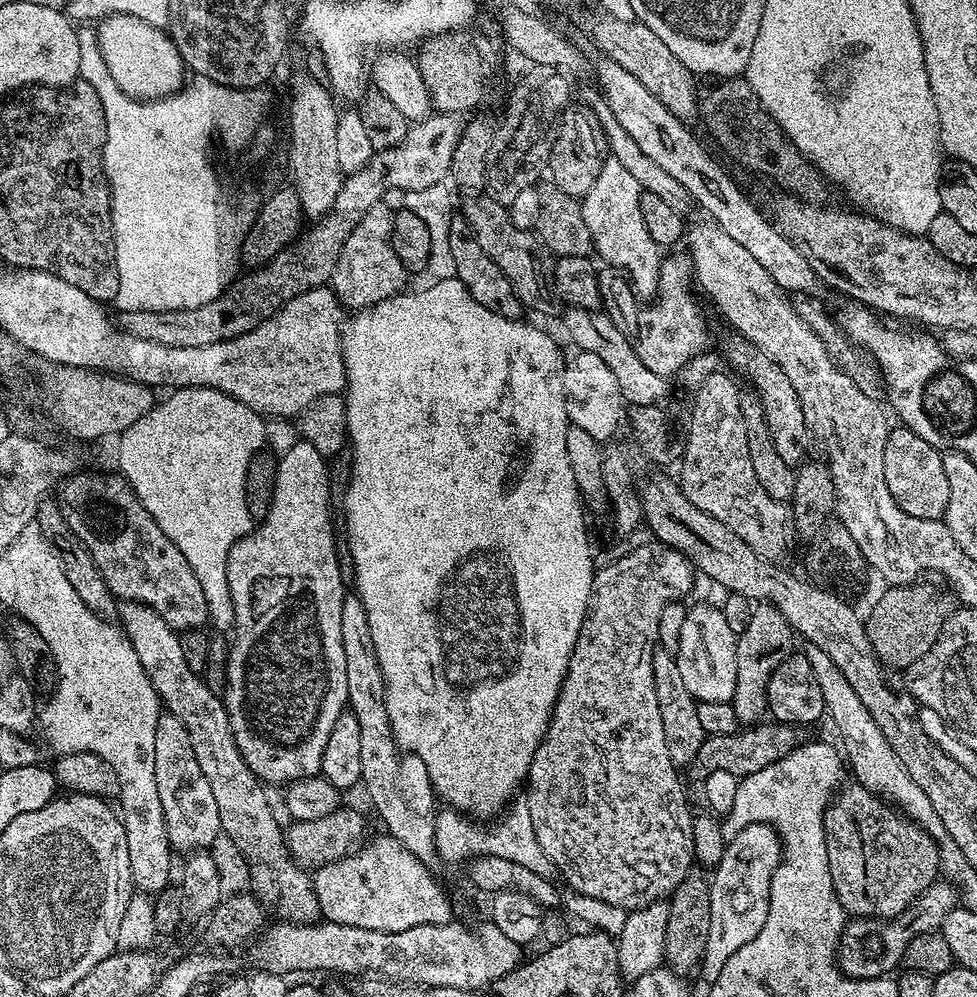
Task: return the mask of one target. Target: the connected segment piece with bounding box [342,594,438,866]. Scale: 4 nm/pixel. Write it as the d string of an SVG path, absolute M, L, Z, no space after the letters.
M356 594L345 595L342 602L342 654L346 654L347 707L358 718L359 736L362 737L362 788L368 791L368 800L376 807L386 832L410 850L419 862L435 865L438 857L434 822L438 797L426 762L417 756L405 754L396 743L390 726L390 714L386 710L386 686L382 666L378 666L378 650L374 650L374 637L370 634L368 611Z

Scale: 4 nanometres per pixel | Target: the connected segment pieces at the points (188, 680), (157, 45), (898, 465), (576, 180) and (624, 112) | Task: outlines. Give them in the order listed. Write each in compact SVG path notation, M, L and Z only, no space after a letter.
M135 602L121 603L118 620L150 678L159 703L176 716L178 722L186 726L186 734L190 734L194 758L198 758L198 766L202 766L202 774L206 774L206 782L210 782L210 791L218 805L221 833L229 836L233 846L248 859L248 872L252 875L251 895L265 909L272 911L273 908L281 921L294 924L319 921L322 913L313 877L294 861L289 852L285 829L280 828L272 813L272 804L264 793L265 785L250 770L250 766L246 766L238 750L238 742L234 742L234 730L230 730L230 718L224 709L223 699L190 670L182 654L180 636L153 608Z
M113 12L99 21L95 34L106 70L128 96L138 100L157 100L161 96L174 95L184 87L184 59L164 28L150 26L142 22L142 18L134 18L130 14Z
M896 426L886 438L882 466L886 470L886 486L890 486L890 494L903 512L923 520L943 520L950 502L950 482L946 482L946 466L939 448L930 446L926 438L918 438L914 430Z
M576 102L565 108L560 128L556 132L554 150L548 159L547 171L552 172L551 183L566 194L583 198L590 186L594 186L594 178L598 178L598 170L602 170L609 156L606 134L594 113L583 102Z
M608 57L596 58L596 72L598 74L597 85L604 95L604 100L610 106L610 111L614 113L614 118L618 118L618 126L622 126L622 130L626 130L626 134L630 134L630 138L634 138L634 142L638 142L638 146L642 149L642 154L646 154L646 158L650 158L650 162L654 162L660 168L663 175L668 175L670 179L677 180L684 188L692 188L692 196L708 211L707 216L713 223L722 226L722 230L726 230L726 234L730 234L730 238L734 238L734 242L738 242L757 260L766 270L766 274L770 274L770 278L774 278L774 282L780 291L785 294L793 294L792 292L800 292L796 294L812 294L822 280L816 277L817 269L810 263L808 257L802 255L798 250L798 246L794 246L794 242L790 242L780 233L779 227L775 223L770 222L752 205L752 200L732 181L727 170L700 145L700 140L696 136L692 136L692 132L687 123L678 118L674 118L674 114L670 114L670 110L666 110L666 106L662 106L658 98L654 94L650 94L646 86L635 78L634 74L630 74L628 70L623 69L618 62Z

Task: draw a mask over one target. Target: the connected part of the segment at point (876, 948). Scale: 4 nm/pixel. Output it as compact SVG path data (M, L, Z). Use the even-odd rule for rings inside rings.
M940 878L912 905L902 910L902 914L898 914L892 920L874 920L867 916L849 919L840 935L838 949L838 963L842 974L849 976L851 980L878 980L891 977L901 967L906 946L910 946L910 942L918 938L918 934L937 931L946 914L950 914L950 910L956 907L958 907L956 885Z

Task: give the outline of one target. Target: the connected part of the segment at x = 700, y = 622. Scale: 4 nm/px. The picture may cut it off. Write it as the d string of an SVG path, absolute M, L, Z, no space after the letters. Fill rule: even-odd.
M706 603L694 606L688 608L686 619L682 622L679 650L674 654L682 682L697 703L729 703L737 681L737 633L727 625L723 609Z

